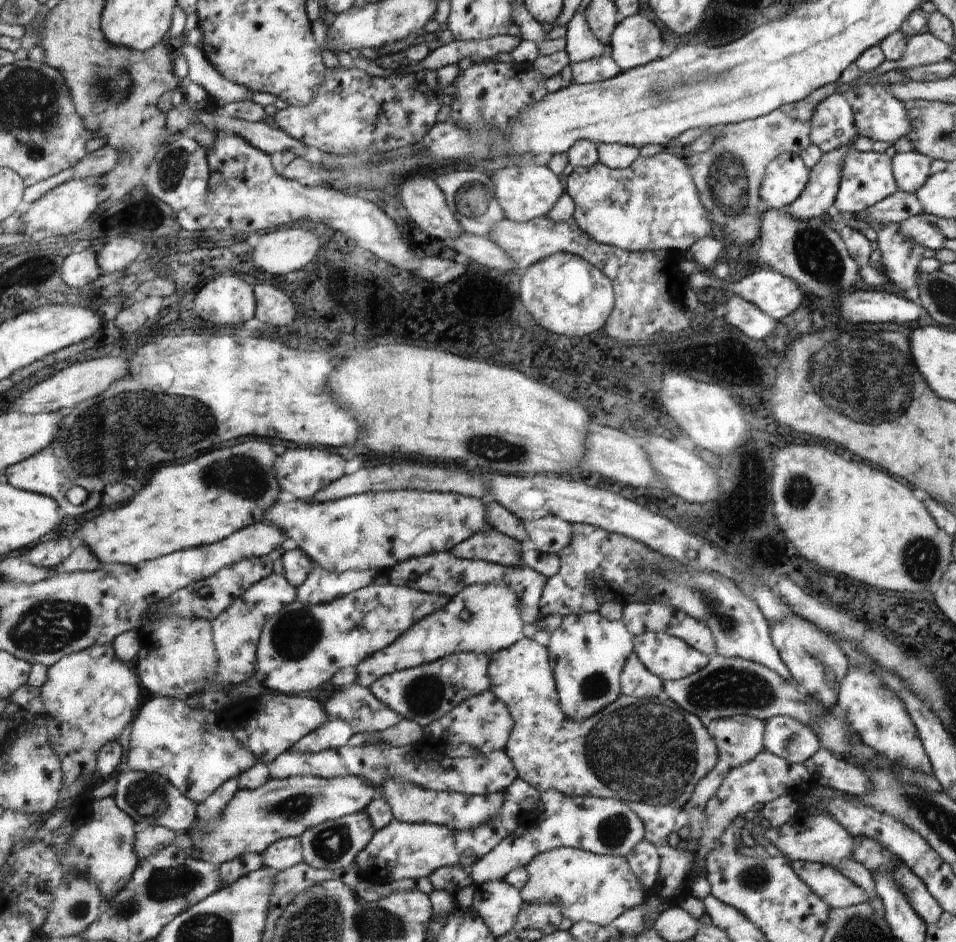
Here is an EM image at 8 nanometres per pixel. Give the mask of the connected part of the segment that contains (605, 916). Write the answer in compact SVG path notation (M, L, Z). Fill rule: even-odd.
M559 847L537 855L527 865L528 881L520 891L525 902L556 904L563 918L576 925L587 921L597 926L608 926L625 911L639 907L648 899L638 878L631 872L625 858L598 855L578 848Z

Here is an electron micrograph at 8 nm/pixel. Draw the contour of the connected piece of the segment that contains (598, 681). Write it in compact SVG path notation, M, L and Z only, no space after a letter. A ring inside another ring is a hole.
M580 612L567 615L560 626L552 632L548 652L552 652L552 668L556 668L556 684L560 684L560 704L564 704L564 714L572 720L591 719L613 704L622 694L620 680L628 656L635 652L634 636L622 620L608 620L598 612Z

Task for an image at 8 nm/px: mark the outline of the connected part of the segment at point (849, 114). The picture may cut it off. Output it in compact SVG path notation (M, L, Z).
M841 93L824 98L816 106L811 119L811 144L824 154L854 142L857 130L854 114L855 109Z

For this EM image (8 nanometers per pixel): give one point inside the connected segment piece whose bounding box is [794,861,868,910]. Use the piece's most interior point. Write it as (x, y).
(838, 891)

